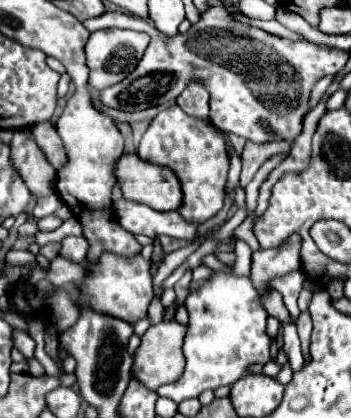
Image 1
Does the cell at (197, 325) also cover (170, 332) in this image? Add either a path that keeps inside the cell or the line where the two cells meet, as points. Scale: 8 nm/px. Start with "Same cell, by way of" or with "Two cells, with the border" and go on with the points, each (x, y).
Two cells, with the border (156, 391), (163, 385), (175, 382), (182, 375), (185, 368), (185, 358), (182, 352), (183, 337), (186, 335), (187, 330), (185, 326)

